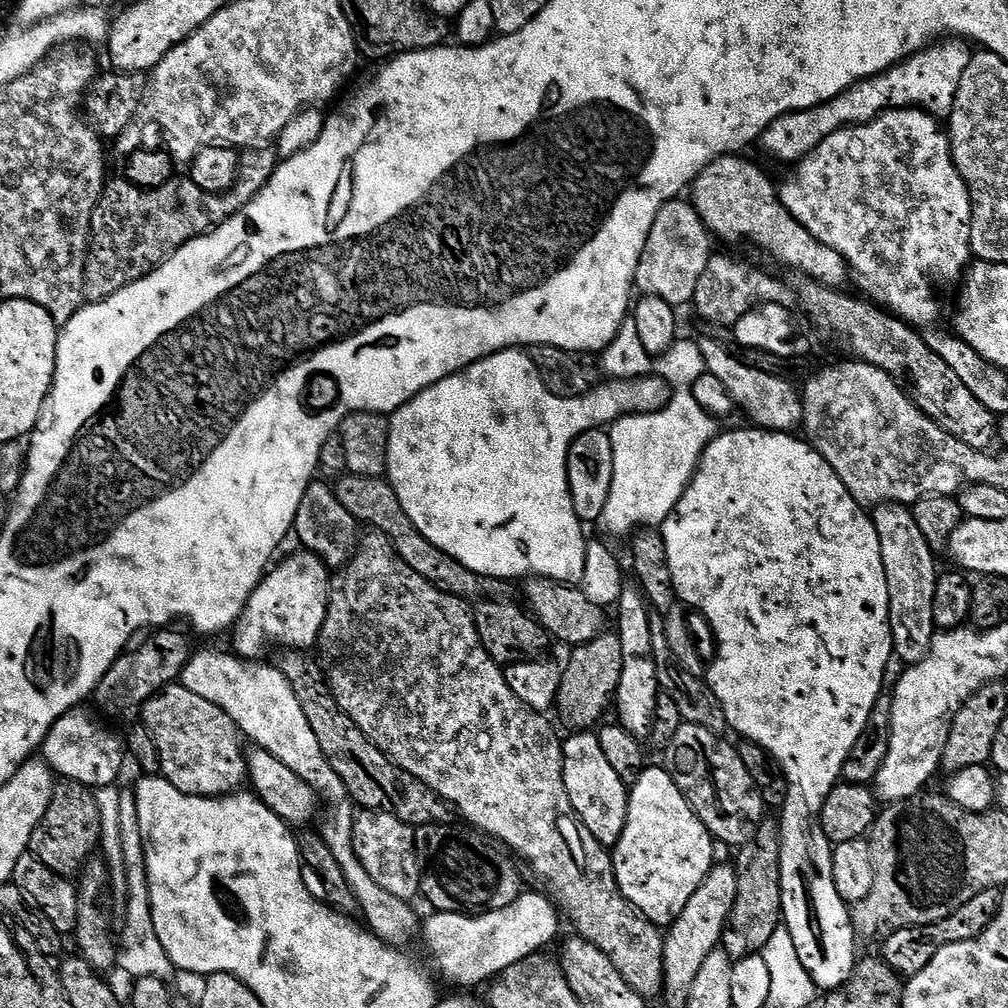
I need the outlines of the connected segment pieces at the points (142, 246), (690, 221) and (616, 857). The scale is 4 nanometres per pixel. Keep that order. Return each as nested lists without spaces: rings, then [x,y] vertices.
[[[127,178],[109,179],[105,183],[98,206],[91,212],[90,217],[92,232],[90,231],[90,247],[85,262],[85,301],[95,302],[110,298],[115,292],[120,292],[134,281],[148,276],[194,238],[205,236],[213,228],[226,223],[232,217],[232,210],[226,208],[224,212],[215,214],[211,200],[213,199],[210,193],[199,188],[190,178],[173,178],[160,188],[139,188]]]
[[[680,198],[671,200],[658,214],[650,232],[648,249],[636,271],[636,284],[641,293],[656,296],[673,306],[688,304],[695,296],[697,299],[714,255],[713,237],[705,217],[691,203],[682,201]]]
[[[645,767],[643,774],[631,785],[626,826],[622,830],[622,838],[610,852],[620,893],[652,924],[671,926],[682,914],[682,910],[686,910],[686,902],[690,902],[698,886],[702,886],[702,882],[708,877],[708,872],[717,859],[715,847],[717,845],[712,833],[700,821],[696,811],[688,805],[687,798],[682,790],[678,790],[667,767]]]

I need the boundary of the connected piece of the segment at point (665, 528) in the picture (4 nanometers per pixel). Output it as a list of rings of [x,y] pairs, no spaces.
[[[747,426],[741,432],[721,431],[716,439],[709,442],[708,448],[705,448],[704,455],[697,467],[692,482],[684,491],[683,498],[678,502],[676,511],[664,521],[662,525],[662,535],[666,542],[666,556],[668,565],[670,566],[670,574],[672,575],[672,587],[675,595],[685,600],[683,603],[689,609],[697,608],[702,615],[708,619],[708,624],[712,627],[712,632],[716,635],[716,640],[720,643],[720,649],[717,650],[717,660],[707,665],[706,681],[712,689],[711,695],[718,698],[718,702],[722,706],[722,710],[726,710],[726,718],[728,719],[728,727],[733,733],[741,732],[745,741],[762,746],[769,754],[780,763],[780,767],[784,769],[784,776],[788,779],[788,800],[784,803],[782,815],[779,817],[780,827],[782,829],[782,847],[780,850],[780,888],[782,889],[782,920],[788,929],[794,946],[798,950],[798,958],[802,962],[802,966],[806,966],[806,970],[810,974],[810,978],[815,982],[817,989],[820,990],[840,990],[843,989],[845,982],[851,978],[852,972],[856,969],[858,963],[858,955],[856,956],[856,940],[858,941],[858,933],[856,927],[852,924],[852,914],[849,905],[845,904],[844,899],[838,894],[838,890],[834,886],[834,874],[832,873],[832,850],[833,843],[825,834],[824,829],[820,827],[819,815],[824,811],[824,803],[826,798],[832,792],[837,784],[841,783],[844,772],[844,763],[848,760],[848,755],[856,748],[856,743],[860,740],[860,735],[868,728],[868,719],[872,716],[872,711],[876,708],[876,703],[880,700],[880,691],[884,688],[884,675],[888,672],[888,663],[894,660],[894,649],[892,647],[892,611],[890,610],[890,590],[888,589],[888,575],[886,574],[886,566],[882,556],[882,542],[878,536],[876,524],[872,520],[871,515],[862,507],[859,500],[855,500],[850,494],[850,490],[842,482],[842,478],[838,476],[835,470],[830,466],[830,462],[826,462],[826,458],[822,458],[822,454],[812,447],[807,439],[795,440],[795,435],[787,432],[775,433],[771,430],[765,430],[759,426]]]

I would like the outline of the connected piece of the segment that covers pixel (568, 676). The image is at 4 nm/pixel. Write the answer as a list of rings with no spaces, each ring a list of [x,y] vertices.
[[[615,631],[607,632],[595,636],[590,642],[575,645],[571,649],[572,657],[566,660],[558,712],[561,712],[573,724],[573,729],[584,730],[592,726],[588,724],[594,723],[607,710],[608,704],[610,708],[616,690],[620,687],[624,669],[622,642]]]

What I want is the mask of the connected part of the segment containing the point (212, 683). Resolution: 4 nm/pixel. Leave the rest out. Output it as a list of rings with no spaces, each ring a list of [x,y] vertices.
[[[231,651],[228,652],[189,655],[188,665],[180,671],[179,683],[186,690],[206,698],[206,702],[214,702],[214,706],[218,706],[232,718],[249,741],[252,739],[257,744],[257,749],[270,753],[278,758],[278,762],[290,766],[290,770],[294,770],[298,778],[306,778],[307,784],[316,778],[316,770],[334,774],[326,754],[322,754],[322,746],[318,746],[314,730],[310,730],[310,722],[306,722],[306,714],[302,714],[302,706],[290,682],[286,682],[284,675],[271,663],[252,664],[256,662],[249,662]]]

